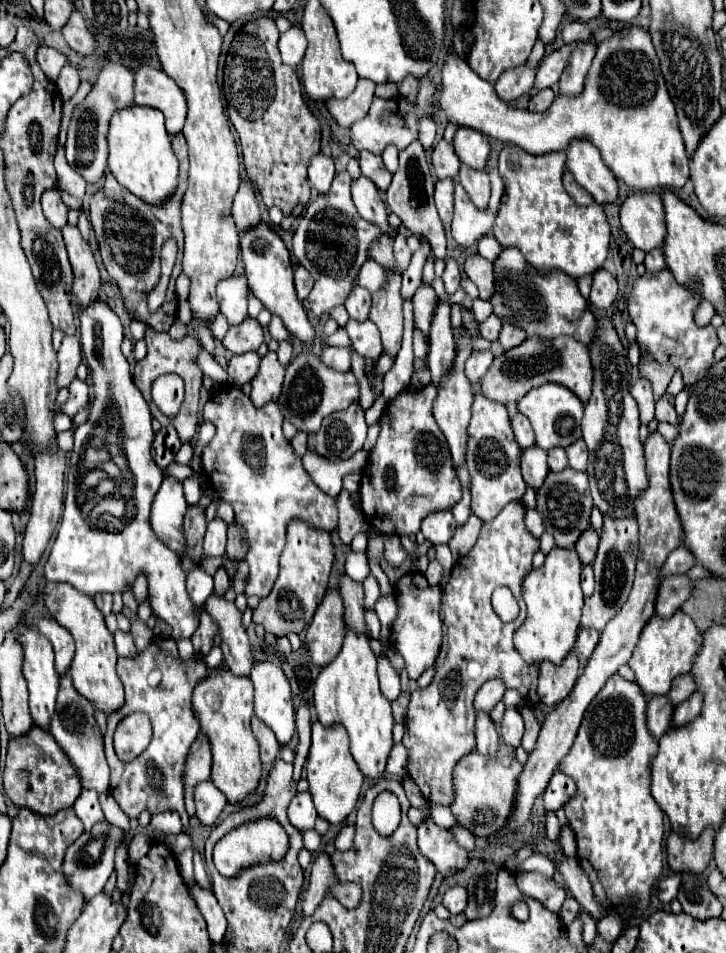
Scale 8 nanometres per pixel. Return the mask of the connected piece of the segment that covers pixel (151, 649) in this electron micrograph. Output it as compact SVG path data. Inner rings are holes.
M154 638L146 650L138 652L134 658L118 658L117 673L124 684L126 700L124 706L114 710L114 714L108 714L108 726L104 734L106 744L106 758L112 770L110 780L110 794L118 802L118 806L130 816L136 818L140 812L158 814L164 810L176 810L182 818L184 830L188 830L188 812L184 808L184 786L182 786L182 774L184 774L184 760L188 754L190 744L198 736L198 722L192 712L192 690L194 686L208 674L206 664L200 656L194 656L188 664L180 662L176 640L172 638ZM160 672L160 682L156 686L150 684L150 674ZM132 712L144 712L150 716L152 722L152 740L150 746L134 760L122 762L116 756L114 750L114 730L120 720L124 720Z

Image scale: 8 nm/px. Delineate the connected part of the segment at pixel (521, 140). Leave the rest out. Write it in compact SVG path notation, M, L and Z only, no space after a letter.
M626 26L610 40L600 42L594 62L588 70L582 94L578 94L574 98L556 96L552 106L540 114L532 114L528 110L518 110L518 108L504 104L496 96L494 86L488 84L486 80L478 78L478 74L474 74L474 70L470 70L470 66L464 62L464 58L458 58L458 56L450 56L442 68L438 106L440 106L440 114L446 122L456 124L458 128L468 126L468 128L480 130L502 142L516 144L530 154L566 150L566 146L572 138L584 138L600 150L602 160L612 170L612 174L634 190L656 190L656 188L666 188L666 186L682 188L690 174L686 148L682 142L682 134L678 130L674 102L670 102L670 94L666 90L666 84L664 84L664 78L660 72L660 62L658 62L656 50L652 46L650 34L640 26Z

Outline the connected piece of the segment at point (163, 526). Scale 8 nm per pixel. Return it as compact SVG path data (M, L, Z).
M164 478L154 502L152 502L152 530L174 552L182 552L182 516L188 504L182 492L182 484L174 478Z

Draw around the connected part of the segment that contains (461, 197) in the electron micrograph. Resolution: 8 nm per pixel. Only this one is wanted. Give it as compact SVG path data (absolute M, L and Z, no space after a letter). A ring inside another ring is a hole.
M454 180L454 220L452 236L460 246L472 246L486 234L492 234L494 220L486 210L478 210L468 198L466 190Z

